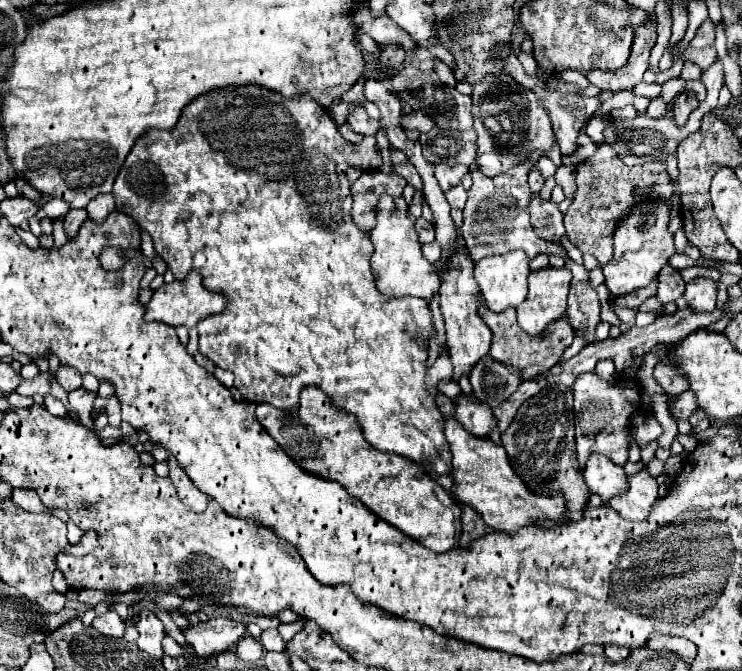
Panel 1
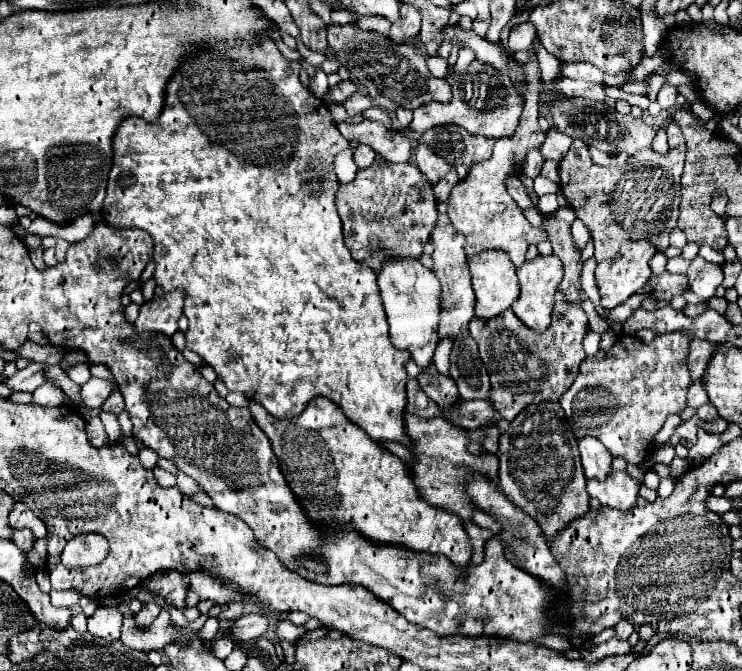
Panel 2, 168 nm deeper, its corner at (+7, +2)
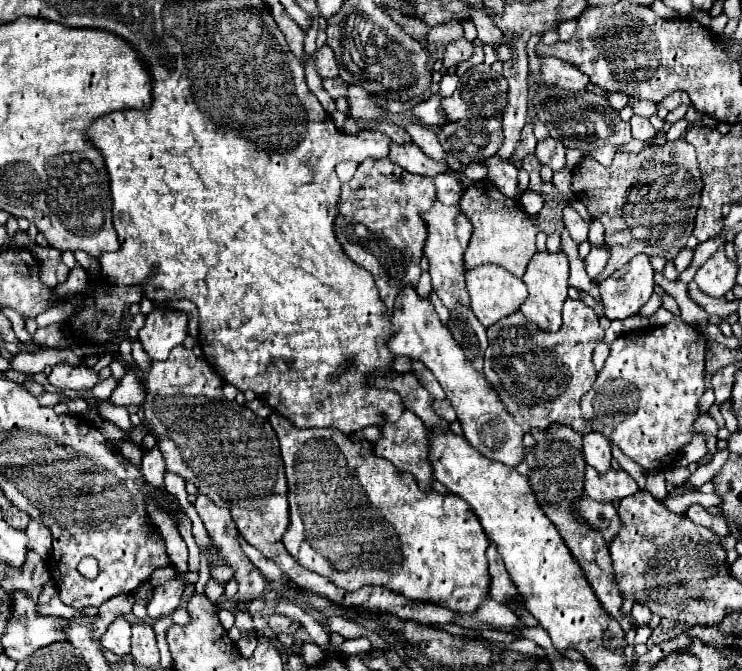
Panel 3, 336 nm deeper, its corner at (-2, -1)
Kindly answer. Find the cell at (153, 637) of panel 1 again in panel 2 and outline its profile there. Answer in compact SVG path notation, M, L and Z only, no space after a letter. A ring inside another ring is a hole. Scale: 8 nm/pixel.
M151 600L151 602L147 602L147 604L143 606L143 610L139 610L139 612L135 614L135 622L145 628L145 626L149 626L149 624L159 616L159 612L161 612L161 606Z

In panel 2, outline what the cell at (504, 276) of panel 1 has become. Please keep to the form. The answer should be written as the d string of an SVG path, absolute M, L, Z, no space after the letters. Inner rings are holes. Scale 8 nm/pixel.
M485 250L481 254L475 254L467 258L469 272L471 272L471 284L477 296L475 302L475 316L489 320L501 314L503 310L511 308L511 304L519 298L519 280L515 274L515 266L509 260L509 254L503 250Z

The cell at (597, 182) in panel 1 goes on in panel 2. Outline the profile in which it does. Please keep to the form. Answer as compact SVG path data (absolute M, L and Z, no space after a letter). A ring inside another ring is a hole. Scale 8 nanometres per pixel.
M671 122L667 126L667 134L671 140L679 140L679 142L669 142L669 152L665 156L653 152L651 148L643 148L637 150L635 156L631 156L631 162L627 162L621 168L603 168L603 166L595 166L591 162L589 156L589 146L583 140L573 140L571 150L567 152L567 156L561 160L559 164L559 178L561 178L561 190L567 198L567 202L571 204L571 208L575 210L577 218L585 222L585 226L591 230L591 236L595 240L595 260L603 262L603 260L613 260L619 252L619 246L623 242L629 240L637 240L637 238L647 238L659 252L665 252L669 246L669 234L677 228L677 220L679 220L679 176L683 170L683 162L685 162L685 140L683 134L679 130L679 126L675 122Z

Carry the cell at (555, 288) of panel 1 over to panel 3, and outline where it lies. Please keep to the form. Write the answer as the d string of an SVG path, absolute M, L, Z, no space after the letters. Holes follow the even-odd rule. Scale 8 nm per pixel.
M536 253L532 261L528 263L528 269L524 273L524 283L528 285L528 299L520 307L524 317L532 323L536 323L542 331L558 331L562 325L562 305L568 297L568 257L558 253Z

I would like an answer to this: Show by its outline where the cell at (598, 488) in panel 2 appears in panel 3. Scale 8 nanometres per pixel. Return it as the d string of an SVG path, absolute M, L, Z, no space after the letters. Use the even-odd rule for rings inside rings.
M586 467L584 475L586 495L594 501L620 501L638 491L636 481L624 469L610 469L606 473L598 473L592 467Z

